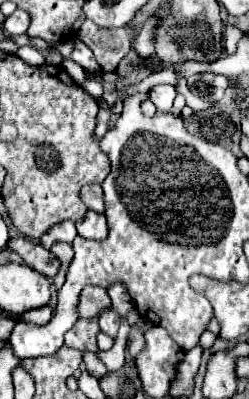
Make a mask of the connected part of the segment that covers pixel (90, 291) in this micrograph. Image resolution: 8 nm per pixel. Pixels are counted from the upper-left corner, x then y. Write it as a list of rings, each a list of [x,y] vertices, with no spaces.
[[[85,286],[81,292],[81,302],[77,306],[79,318],[97,318],[99,312],[107,310],[111,306],[109,294],[105,288],[99,286]]]

